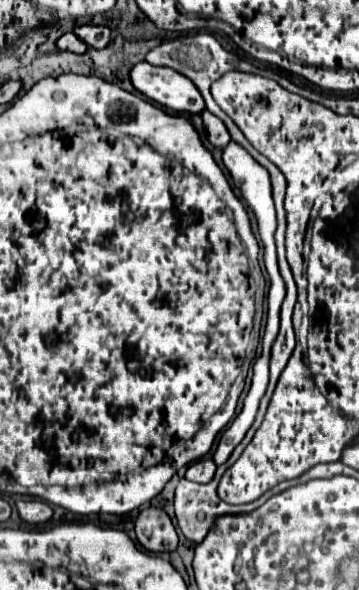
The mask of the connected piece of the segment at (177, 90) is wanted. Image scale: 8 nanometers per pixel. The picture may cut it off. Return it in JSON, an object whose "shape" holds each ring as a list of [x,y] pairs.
{"shape":[[[139,62],[131,70],[131,82],[137,92],[173,112],[201,114],[205,102],[189,78],[163,66]]]}

